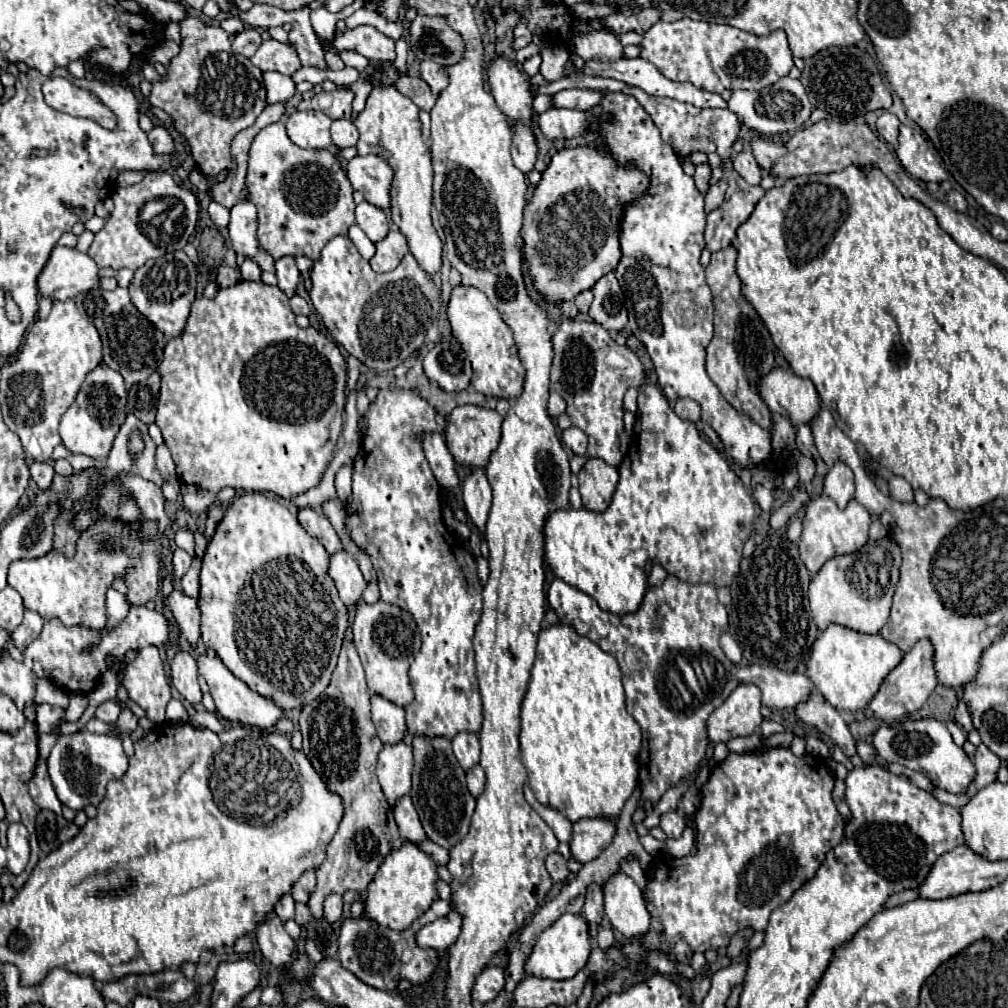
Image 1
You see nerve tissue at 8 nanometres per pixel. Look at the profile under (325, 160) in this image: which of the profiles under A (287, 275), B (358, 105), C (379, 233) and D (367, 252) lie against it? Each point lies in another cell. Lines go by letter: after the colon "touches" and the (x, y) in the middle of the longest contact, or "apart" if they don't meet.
A: touches (285, 256)
B: apart
C: touches (354, 214)
D: touches (349, 228)

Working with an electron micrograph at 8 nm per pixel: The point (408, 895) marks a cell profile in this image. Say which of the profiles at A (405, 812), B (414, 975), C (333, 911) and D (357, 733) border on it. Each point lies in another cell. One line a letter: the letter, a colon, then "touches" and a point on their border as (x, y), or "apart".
A: touches (412, 842)
B: touches (404, 928)
C: apart
D: touches (381, 864)

